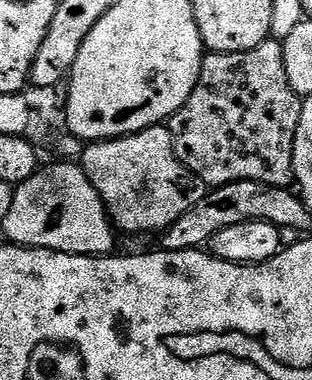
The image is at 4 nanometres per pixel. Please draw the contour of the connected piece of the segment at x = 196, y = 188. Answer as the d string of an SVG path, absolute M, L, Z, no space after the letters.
M163 124L152 125L140 133L131 133L128 137L115 137L112 141L98 141L87 146L82 160L84 173L94 183L98 195L108 212L108 218L121 234L124 233L157 233L163 234L186 211L190 211L209 193L209 186L205 185L194 171L190 171L178 159L174 151L172 133Z

